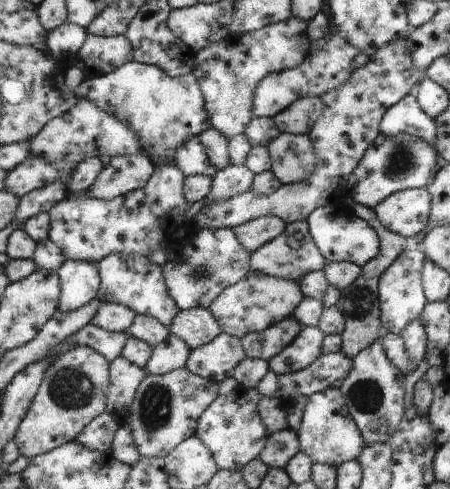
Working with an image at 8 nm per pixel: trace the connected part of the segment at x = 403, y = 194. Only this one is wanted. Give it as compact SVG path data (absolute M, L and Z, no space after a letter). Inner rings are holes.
M427 187L405 189L391 195L375 207L378 221L390 232L414 237L429 224L430 194Z

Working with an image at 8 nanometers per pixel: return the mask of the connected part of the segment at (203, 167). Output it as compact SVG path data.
M195 135L189 139L181 148L178 148L177 166L187 175L205 175L216 177L219 169L213 164L209 153L203 144L202 135Z

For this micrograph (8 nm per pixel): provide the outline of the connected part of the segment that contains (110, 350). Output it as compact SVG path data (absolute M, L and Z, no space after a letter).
M91 323L73 337L73 342L76 345L96 349L112 363L123 355L130 336L129 332L109 332Z

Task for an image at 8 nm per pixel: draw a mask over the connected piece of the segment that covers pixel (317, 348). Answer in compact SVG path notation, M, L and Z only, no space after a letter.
M304 327L291 344L268 361L269 370L284 375L309 367L324 353L325 336L319 327Z

